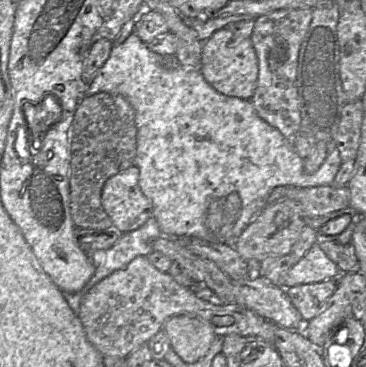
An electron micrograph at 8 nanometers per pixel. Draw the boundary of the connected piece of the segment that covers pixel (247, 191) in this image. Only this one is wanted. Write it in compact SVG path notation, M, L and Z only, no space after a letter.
M133 32L123 43L113 45L109 58L87 89L89 95L100 92L121 95L133 107L137 127L135 165L139 169L138 183L152 203L153 214L140 228L122 234L112 247L88 253L95 266L93 276L79 292L63 292L77 316L84 295L93 286L113 272L125 268L135 257L146 257L154 250L153 241L163 234L193 236L214 243L233 243L267 205L267 197L275 187L331 185L343 163L338 147L328 144L330 153L320 168L313 174L304 173L304 159L297 154L294 145L258 115L250 100L219 93L200 71L193 68L181 65L175 69L164 68L162 58Z

